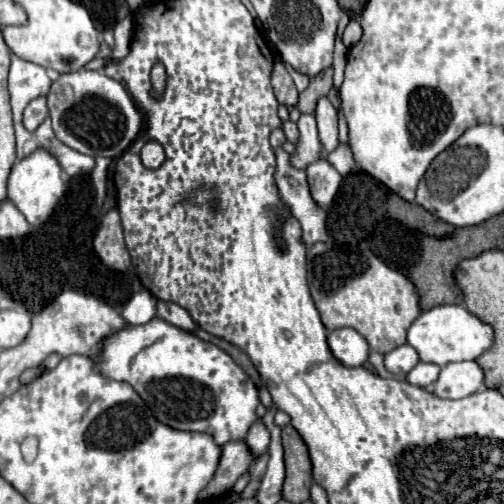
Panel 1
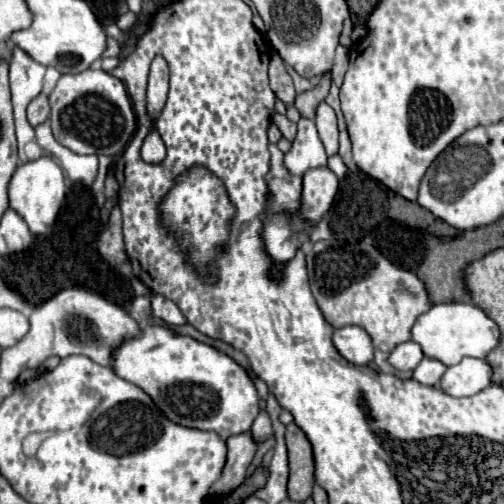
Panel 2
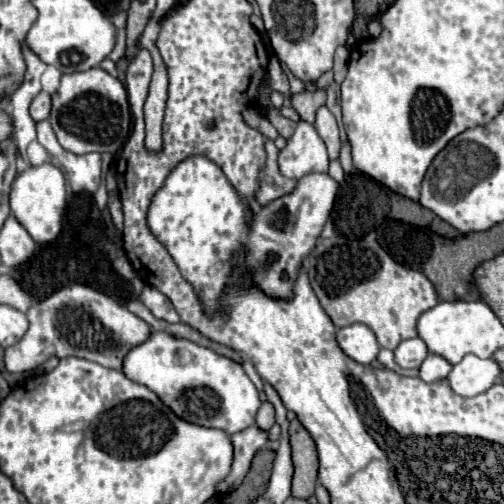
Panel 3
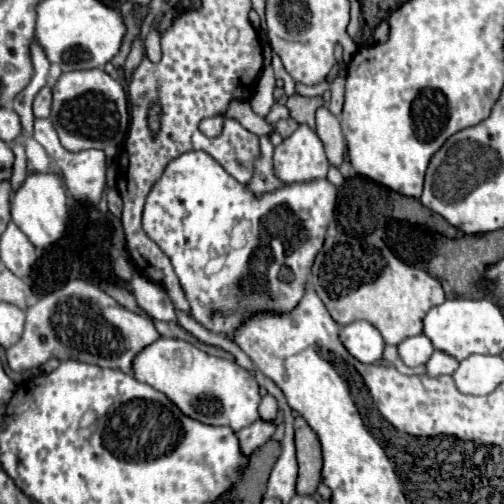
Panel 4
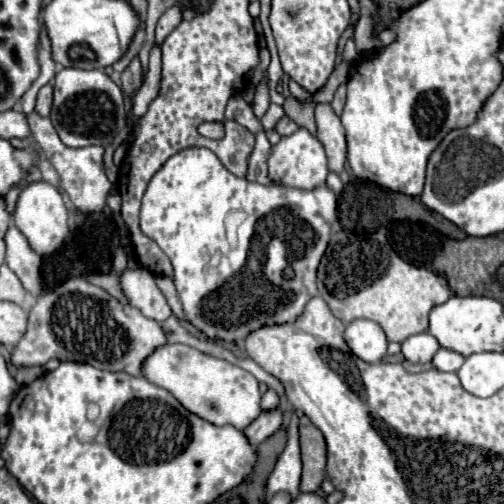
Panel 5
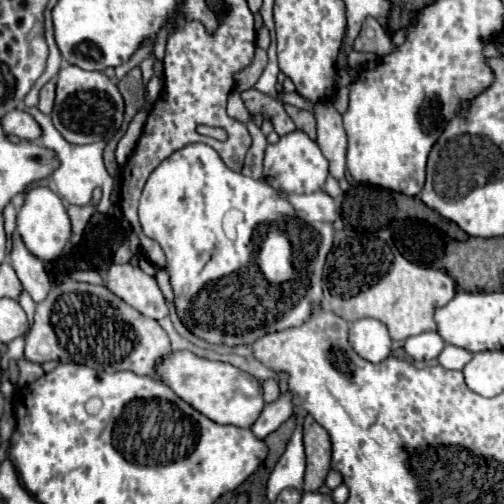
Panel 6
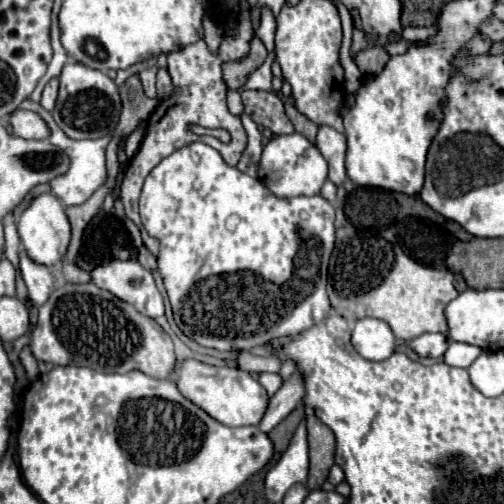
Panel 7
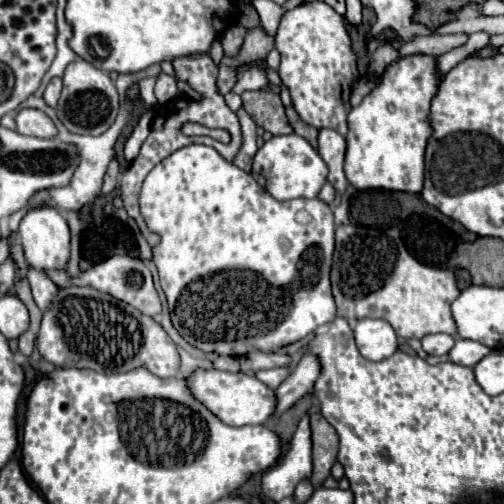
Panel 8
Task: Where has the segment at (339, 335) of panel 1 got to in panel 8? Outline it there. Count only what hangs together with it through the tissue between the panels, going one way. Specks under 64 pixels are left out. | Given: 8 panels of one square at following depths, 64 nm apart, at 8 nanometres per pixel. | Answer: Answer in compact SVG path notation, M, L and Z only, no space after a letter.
M364 318L354 328L358 350L368 360L384 360L398 350L394 328L386 320Z

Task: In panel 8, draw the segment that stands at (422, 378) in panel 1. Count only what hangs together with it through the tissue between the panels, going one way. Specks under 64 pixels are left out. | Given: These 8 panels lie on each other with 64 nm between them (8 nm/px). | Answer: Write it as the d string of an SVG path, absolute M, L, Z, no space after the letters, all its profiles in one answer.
M456 338L456 344L450 350L448 358L454 364L476 366L484 356L488 356L488 352L492 352L492 348L488 348L484 344L476 344L476 340L460 340L460 338Z

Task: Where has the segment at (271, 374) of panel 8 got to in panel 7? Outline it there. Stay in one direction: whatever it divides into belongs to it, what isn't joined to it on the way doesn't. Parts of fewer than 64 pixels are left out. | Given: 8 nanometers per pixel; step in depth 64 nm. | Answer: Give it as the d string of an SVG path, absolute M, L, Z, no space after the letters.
M266 372L266 374L260 374L258 380L260 380L260 384L268 390L270 396L274 396L276 390L282 386L282 376L280 376L280 374L270 374L270 372Z

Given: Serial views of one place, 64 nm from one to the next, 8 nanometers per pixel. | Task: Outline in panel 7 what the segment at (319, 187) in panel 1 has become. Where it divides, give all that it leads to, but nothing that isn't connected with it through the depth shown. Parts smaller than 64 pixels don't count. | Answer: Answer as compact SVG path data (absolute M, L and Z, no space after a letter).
M194 142L188 144L168 158L164 158L146 178L142 196L140 196L140 216L142 224L148 230L150 236L160 240L160 250L158 250L158 272L162 276L164 288L170 298L170 306L174 312L174 320L178 328L192 338L196 344L204 348L214 348L220 352L230 352L230 350L250 350L254 346L264 346L276 338L282 336L296 336L324 320L328 312L332 310L328 294L326 294L326 284L328 284L328 262L330 254L334 248L334 208L328 200L322 196L298 196L298 198L276 198L258 178L252 178L244 172L240 172L234 166L228 166L222 156L208 144L204 142Z

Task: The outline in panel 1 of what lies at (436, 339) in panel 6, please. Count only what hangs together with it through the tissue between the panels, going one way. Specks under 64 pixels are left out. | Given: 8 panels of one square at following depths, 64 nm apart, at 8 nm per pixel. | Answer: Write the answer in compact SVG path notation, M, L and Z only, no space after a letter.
M404 344L404 346L394 348L392 352L388 352L384 356L384 362L386 362L386 368L394 374L400 374L400 372L408 374L420 362L420 356L410 344Z

